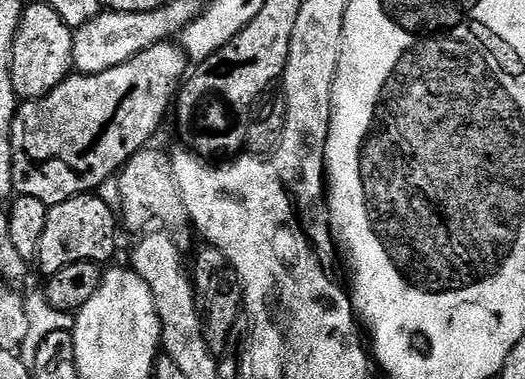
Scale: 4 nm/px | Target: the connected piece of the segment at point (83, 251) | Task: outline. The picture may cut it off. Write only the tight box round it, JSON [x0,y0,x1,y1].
[36,193,119,276]

